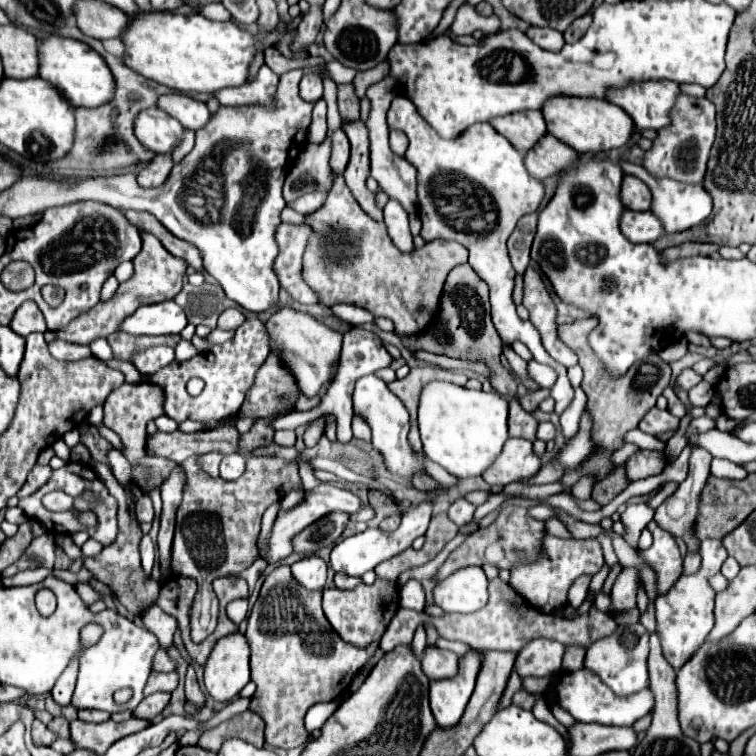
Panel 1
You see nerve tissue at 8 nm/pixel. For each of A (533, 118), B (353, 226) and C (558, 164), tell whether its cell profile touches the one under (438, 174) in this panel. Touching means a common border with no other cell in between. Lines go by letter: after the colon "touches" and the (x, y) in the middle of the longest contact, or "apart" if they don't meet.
A: touches (506, 138)
B: touches (454, 241)
C: touches (527, 169)

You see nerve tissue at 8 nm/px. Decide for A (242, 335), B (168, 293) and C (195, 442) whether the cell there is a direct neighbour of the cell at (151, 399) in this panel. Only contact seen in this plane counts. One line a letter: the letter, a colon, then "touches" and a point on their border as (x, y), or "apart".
A: touches (162, 393)
B: apart
C: touches (146, 445)

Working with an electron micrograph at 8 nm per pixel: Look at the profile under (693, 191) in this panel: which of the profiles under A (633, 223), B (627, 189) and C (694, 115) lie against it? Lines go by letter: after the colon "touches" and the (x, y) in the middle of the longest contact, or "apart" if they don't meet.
A: touches (659, 220)
B: touches (646, 185)
C: touches (669, 177)

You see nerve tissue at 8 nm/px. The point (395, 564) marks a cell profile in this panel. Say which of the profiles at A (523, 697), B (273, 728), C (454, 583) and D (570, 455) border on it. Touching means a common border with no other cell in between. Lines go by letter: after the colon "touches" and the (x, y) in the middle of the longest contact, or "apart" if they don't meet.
A: apart
B: touches (334, 628)
C: apart
D: apart

